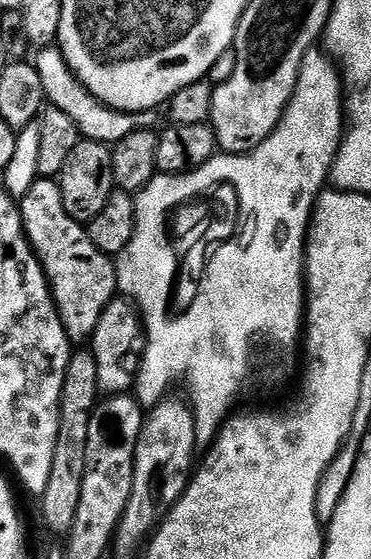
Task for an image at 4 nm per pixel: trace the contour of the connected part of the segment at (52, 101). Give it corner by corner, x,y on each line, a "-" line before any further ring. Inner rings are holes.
44,47
39,51
41,53
34,58
34,64
42,79
47,104
58,111
66,111
66,115
70,115
70,119
76,124
76,130
80,132
83,140
97,141
103,145
115,147
132,132
152,129
156,125
154,124
157,116
155,112
127,113
110,107
105,101
99,101
74,75
74,71
66,63
64,52
59,47

